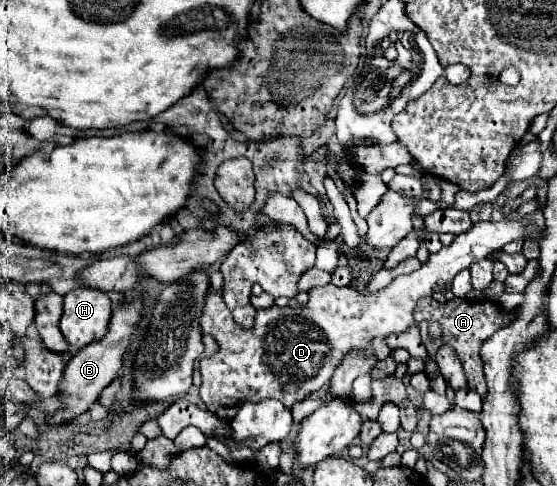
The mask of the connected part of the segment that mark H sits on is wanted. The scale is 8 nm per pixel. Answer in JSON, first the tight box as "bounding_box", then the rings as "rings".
{"bounding_box":[60,288,112,348],"rings":[[[76,288],[64,296],[64,312],[60,318],[60,330],[66,342],[74,348],[102,338],[112,316],[110,298],[92,288]]]}

